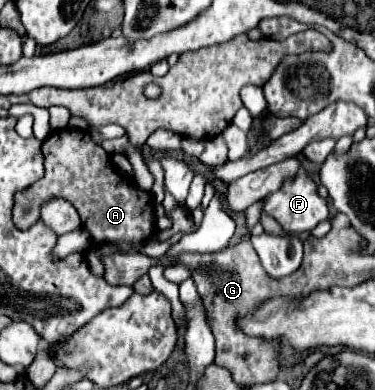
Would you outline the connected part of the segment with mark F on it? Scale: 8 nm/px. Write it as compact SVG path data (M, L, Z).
M299 169L293 181L285 181L279 191L265 197L263 211L273 215L289 233L311 231L319 221L329 219L327 201L319 197L317 185L305 169Z

